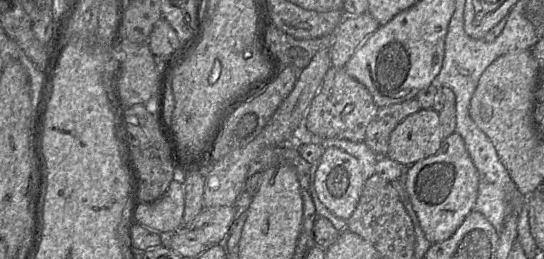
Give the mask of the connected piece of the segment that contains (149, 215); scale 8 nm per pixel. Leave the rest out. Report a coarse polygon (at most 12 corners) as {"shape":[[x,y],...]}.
{"shape":[[177,176],[158,200],[138,204],[135,219],[167,233],[182,226]]}

